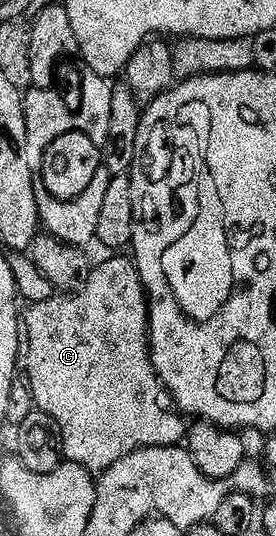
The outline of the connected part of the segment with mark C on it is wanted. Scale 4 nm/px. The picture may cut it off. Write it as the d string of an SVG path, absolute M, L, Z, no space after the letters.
M110 255L107 261L102 261L90 270L90 278L83 289L69 295L55 295L44 303L36 303L27 308L24 313L24 365L26 361L25 380L34 396L34 404L41 412L52 415L62 432L62 452L67 462L84 467L90 473L101 475L112 463L120 463L124 455L132 455L137 449L148 447L164 447L165 445L182 445L187 440L188 421L177 408L172 407L170 394L162 388L158 373L150 358L150 307L148 294L142 288L142 280L138 278L138 268L133 260L126 255Z

